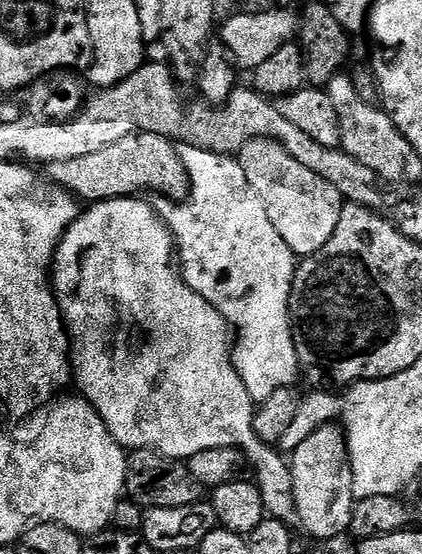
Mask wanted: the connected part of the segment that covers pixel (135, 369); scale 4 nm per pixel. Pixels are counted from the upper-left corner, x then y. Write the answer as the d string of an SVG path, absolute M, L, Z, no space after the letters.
M125 197L91 204L87 209L81 210L80 216L64 230L62 241L56 246L56 255L52 258L52 292L56 294L56 306L61 309L61 317L71 340L71 364L75 386L80 386L79 394L100 414L102 421L106 421L106 429L110 429L112 436L125 449L151 451L163 455L165 459L186 461L194 457L194 453L206 453L206 449L239 447L247 457L254 475L256 471L254 482L260 487L265 512L271 518L282 520L290 528L299 528L300 519L296 515L294 501L294 477L289 460L275 446L262 442L254 433L257 404L250 397L238 369L232 364L234 332L228 321L222 317L222 313L218 313L218 309L214 309L214 305L210 305L206 297L194 293L194 289L184 283L184 276L180 273L178 259L174 254L171 231L157 210L142 202L144 201L138 197Z

